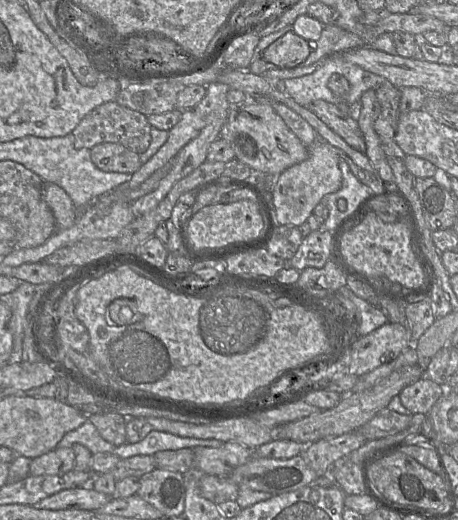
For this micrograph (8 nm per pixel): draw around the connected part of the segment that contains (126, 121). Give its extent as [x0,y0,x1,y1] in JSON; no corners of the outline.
[71,102,151,155]

